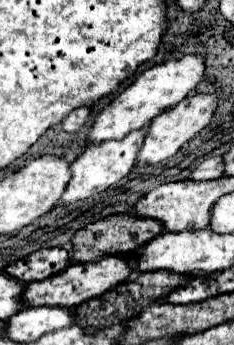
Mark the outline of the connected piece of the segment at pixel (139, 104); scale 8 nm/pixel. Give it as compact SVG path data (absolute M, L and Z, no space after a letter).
M188 54L178 60L168 60L164 64L156 64L144 70L134 84L130 84L120 96L116 96L102 112L98 112L94 126L90 128L88 142L104 142L104 140L120 140L132 130L146 128L152 118L162 114L164 110L176 106L182 98L186 98L204 78L206 56L204 54Z

